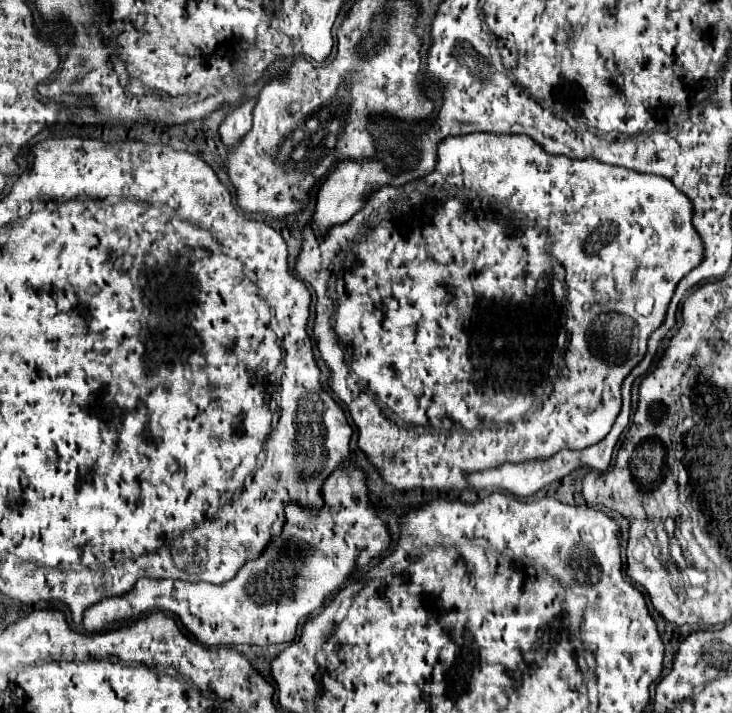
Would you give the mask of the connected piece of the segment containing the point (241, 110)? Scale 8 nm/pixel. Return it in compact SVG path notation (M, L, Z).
M244 100L240 106L230 110L220 124L220 136L226 146L236 146L236 142L252 128L252 110L256 100Z

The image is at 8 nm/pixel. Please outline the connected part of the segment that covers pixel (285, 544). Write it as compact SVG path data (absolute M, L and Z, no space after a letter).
M344 460L330 478L322 484L322 508L316 512L314 508L300 506L298 502L290 502L286 506L286 522L282 532L270 540L264 552L258 558L248 560L238 574L224 584L208 584L208 582L182 582L182 580L154 580L140 578L134 588L122 596L110 596L90 606L84 612L84 628L88 632L100 630L112 622L132 618L144 612L174 612L180 616L182 624L198 638L198 642L206 646L225 646L232 648L238 645L268 646L272 644L290 644L294 642L298 624L318 612L324 606L326 598L340 590L340 586L352 576L356 568L368 566L376 556L380 556L390 546L388 526L380 520L376 506L370 502L370 490L366 484L366 472L358 466L356 460Z

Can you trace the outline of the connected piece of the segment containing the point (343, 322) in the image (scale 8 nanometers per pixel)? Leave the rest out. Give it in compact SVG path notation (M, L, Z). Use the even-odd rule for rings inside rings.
M468 134L446 138L438 146L438 166L430 176L424 178L422 188L380 188L370 196L366 206L354 218L350 218L350 222L334 226L324 240L316 240L310 226L306 226L302 234L304 246L296 264L296 272L314 288L318 296L318 326L330 324L328 318L334 316L336 308L336 332L332 336L336 344L338 340L344 344L344 354L352 366L350 368L344 358L338 360L338 364L332 362L330 366L334 372L328 380L328 386L348 406L350 416L354 412L352 420L358 428L360 450L366 452L370 462L380 470L382 478L398 490L468 488L464 478L468 472L488 470L506 460L524 462L548 458L562 448L582 450L600 442L618 416L622 402L622 378L626 378L626 374L630 374L630 370L644 358L646 340L650 332L662 324L676 284L702 262L702 240L692 226L692 204L688 202L686 194L682 194L668 178L638 174L628 168L596 162L594 158L572 160L568 156L554 156L548 154L538 142L514 134ZM568 294L594 294L594 298L590 298L590 306L582 306L582 302L574 302L574 306L570 306ZM378 398L386 404L390 416L396 414L404 422L396 424L392 418L388 418Z

